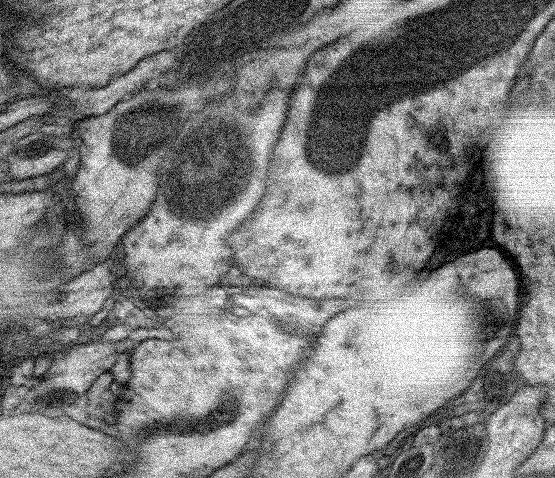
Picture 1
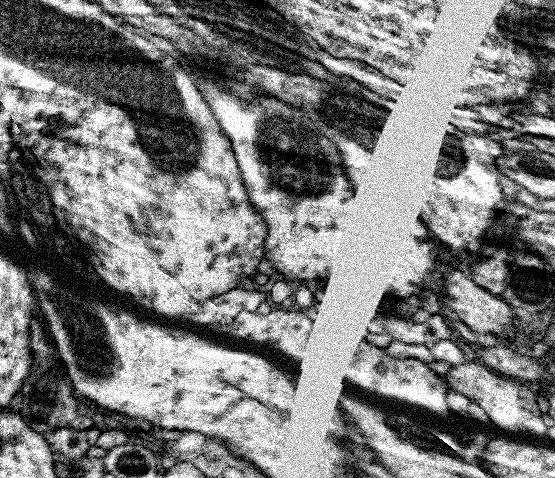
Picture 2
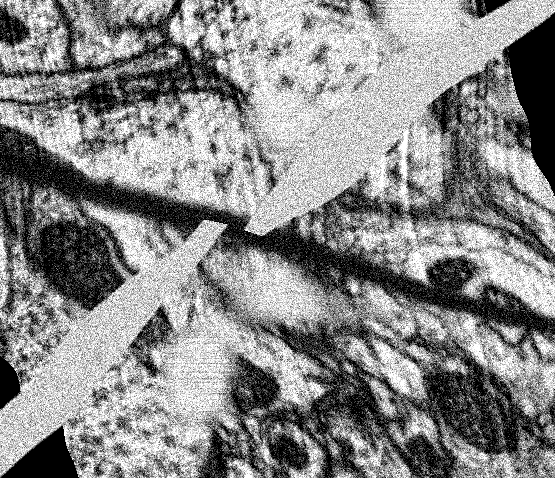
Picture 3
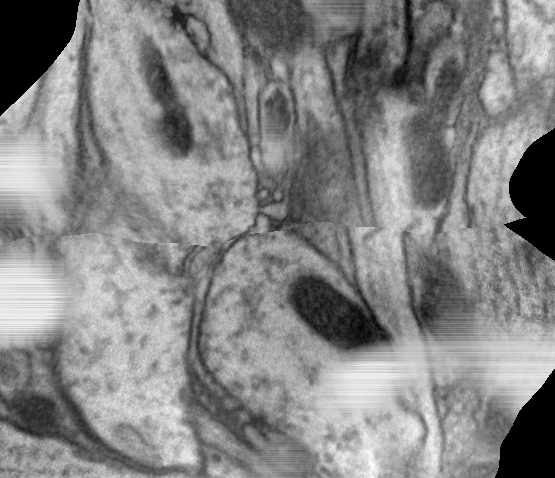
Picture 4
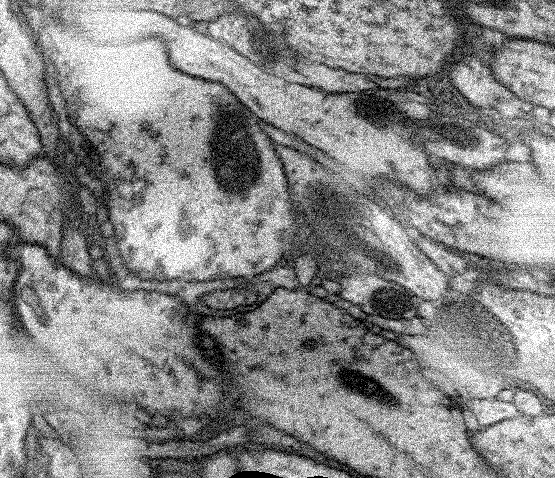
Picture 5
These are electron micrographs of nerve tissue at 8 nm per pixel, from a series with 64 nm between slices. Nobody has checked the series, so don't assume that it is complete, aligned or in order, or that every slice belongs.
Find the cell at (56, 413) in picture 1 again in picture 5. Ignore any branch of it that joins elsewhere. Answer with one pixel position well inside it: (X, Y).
(473, 384)

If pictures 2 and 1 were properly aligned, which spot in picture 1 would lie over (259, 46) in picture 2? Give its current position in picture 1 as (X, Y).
(229, 51)

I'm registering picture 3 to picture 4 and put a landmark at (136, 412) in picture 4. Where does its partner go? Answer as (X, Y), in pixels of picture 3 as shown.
(234, 9)

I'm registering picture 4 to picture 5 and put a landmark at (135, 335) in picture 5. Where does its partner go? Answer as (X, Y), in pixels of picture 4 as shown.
(144, 334)

